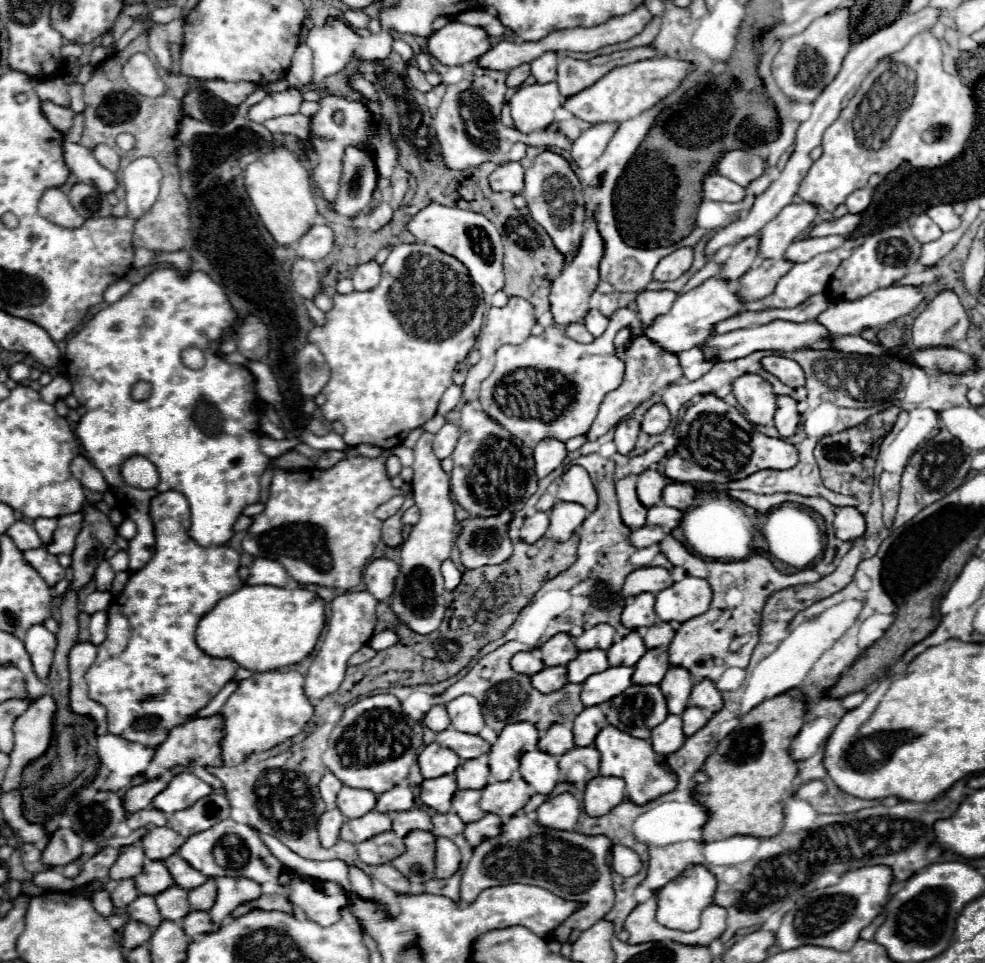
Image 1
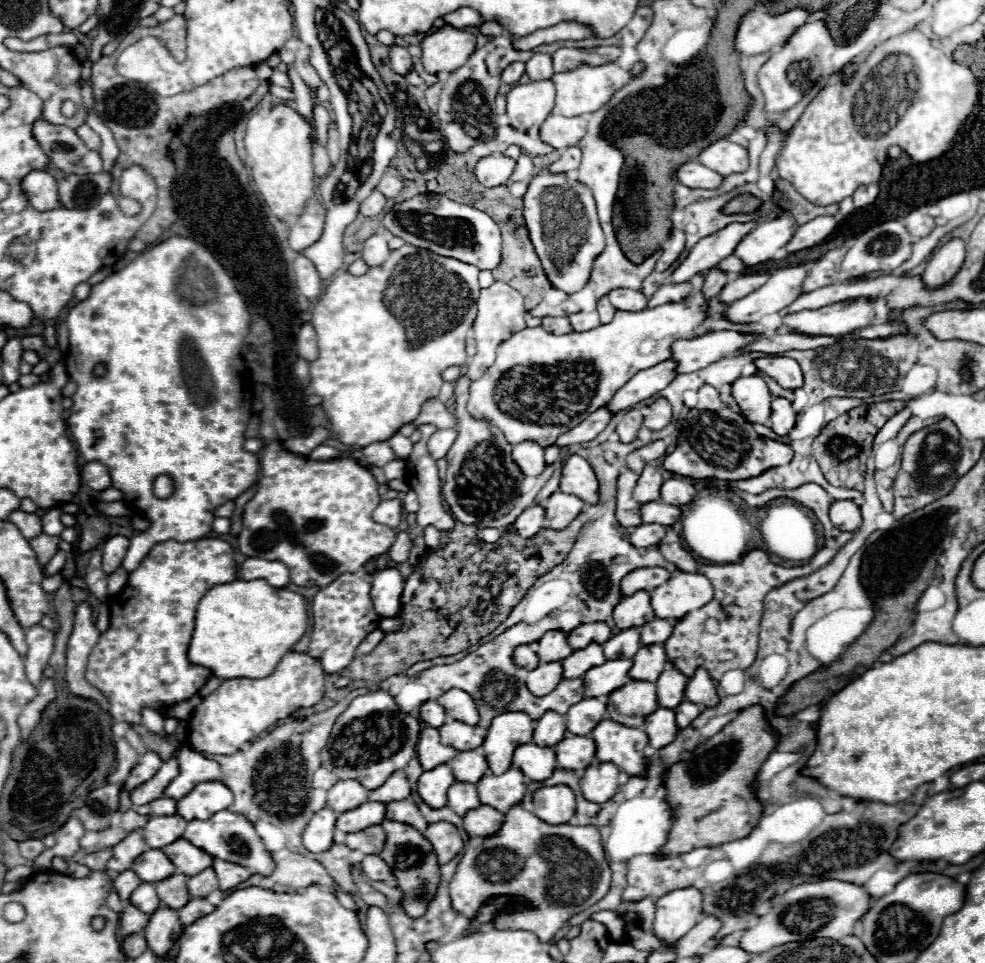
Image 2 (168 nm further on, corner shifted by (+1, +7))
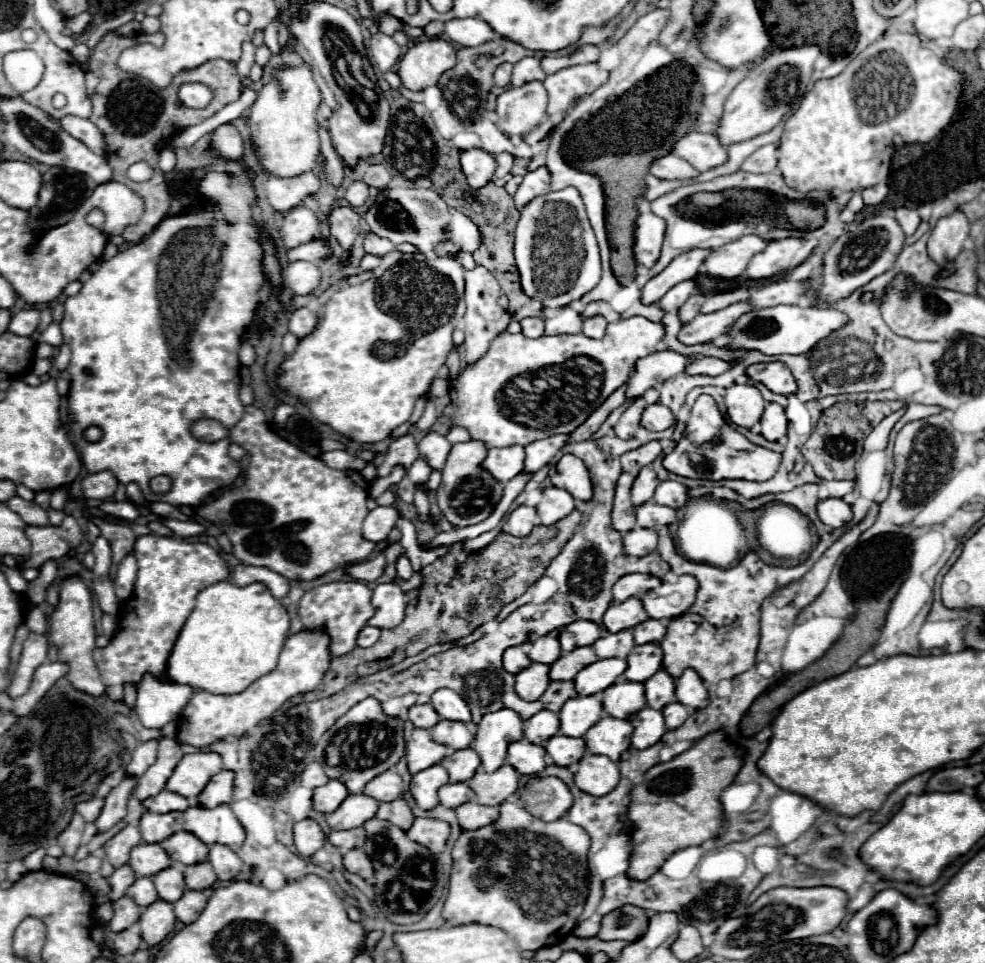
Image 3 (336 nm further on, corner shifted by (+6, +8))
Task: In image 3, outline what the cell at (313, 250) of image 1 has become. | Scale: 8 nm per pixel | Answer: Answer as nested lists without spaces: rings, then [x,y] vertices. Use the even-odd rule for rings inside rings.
[[[298,206],[286,214],[282,226],[282,242],[286,248],[296,248],[300,244],[318,240],[318,234],[320,234],[320,220],[312,210]]]

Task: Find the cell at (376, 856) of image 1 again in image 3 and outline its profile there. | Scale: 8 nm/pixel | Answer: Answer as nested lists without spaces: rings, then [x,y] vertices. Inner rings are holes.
[[[352,828],[352,830],[332,830],[328,834],[328,842],[342,848],[344,852],[350,850],[350,848],[362,848],[366,840],[366,834],[362,832],[362,828]]]

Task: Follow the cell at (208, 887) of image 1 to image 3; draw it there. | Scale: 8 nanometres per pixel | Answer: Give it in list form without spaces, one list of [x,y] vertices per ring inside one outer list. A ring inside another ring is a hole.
[[[200,862],[192,866],[184,866],[184,880],[186,880],[186,888],[190,890],[206,890],[212,888],[218,878],[210,862]]]

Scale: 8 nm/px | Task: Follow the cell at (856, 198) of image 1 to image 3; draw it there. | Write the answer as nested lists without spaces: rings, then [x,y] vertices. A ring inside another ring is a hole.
[[[882,182],[882,184],[876,184],[876,186],[866,188],[866,190],[862,192],[862,198],[864,198],[866,204],[876,206],[876,204],[880,204],[880,202],[886,198],[886,194],[888,194],[888,184]]]

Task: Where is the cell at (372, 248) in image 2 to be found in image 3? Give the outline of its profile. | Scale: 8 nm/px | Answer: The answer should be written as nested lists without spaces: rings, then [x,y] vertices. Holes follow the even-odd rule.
[[[368,232],[368,234],[364,236],[364,250],[366,250],[368,254],[384,256],[384,254],[392,252],[394,248],[396,248],[396,246],[394,246],[390,240],[380,238],[380,236],[374,236],[374,232]]]

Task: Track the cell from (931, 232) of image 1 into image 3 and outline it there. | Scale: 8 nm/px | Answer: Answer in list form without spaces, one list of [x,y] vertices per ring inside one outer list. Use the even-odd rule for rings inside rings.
[[[898,208],[896,210],[896,220],[900,222],[900,226],[902,226],[902,230],[904,230],[906,236],[912,236],[916,232],[918,224],[920,224],[920,216],[912,208]]]

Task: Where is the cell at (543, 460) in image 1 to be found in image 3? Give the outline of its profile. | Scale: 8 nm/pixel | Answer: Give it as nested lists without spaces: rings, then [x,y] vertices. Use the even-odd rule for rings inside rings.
[[[510,446],[510,448],[488,448],[486,458],[482,460],[480,468],[492,474],[494,480],[506,484],[522,470],[524,460],[524,448],[522,446]]]

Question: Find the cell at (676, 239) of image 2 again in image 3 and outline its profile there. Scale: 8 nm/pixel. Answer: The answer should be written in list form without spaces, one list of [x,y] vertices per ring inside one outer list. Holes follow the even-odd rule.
[[[640,212],[634,222],[634,258],[640,266],[652,266],[662,248],[666,222],[652,212]]]

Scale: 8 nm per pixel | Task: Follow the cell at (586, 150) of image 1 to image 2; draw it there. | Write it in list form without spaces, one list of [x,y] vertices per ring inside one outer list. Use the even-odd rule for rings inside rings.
[[[571,145],[571,147],[567,147],[563,151],[559,161],[549,165],[549,171],[553,171],[553,173],[569,173],[569,171],[573,171],[573,169],[577,169],[581,165],[581,155],[583,153],[579,151],[579,147]]]

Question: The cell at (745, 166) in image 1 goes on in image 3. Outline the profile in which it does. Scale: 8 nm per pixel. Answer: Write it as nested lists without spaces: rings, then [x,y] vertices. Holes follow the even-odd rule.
[[[698,130],[686,132],[674,146],[672,154],[684,158],[698,172],[706,172],[728,160],[728,150],[714,140],[714,134],[702,134]]]

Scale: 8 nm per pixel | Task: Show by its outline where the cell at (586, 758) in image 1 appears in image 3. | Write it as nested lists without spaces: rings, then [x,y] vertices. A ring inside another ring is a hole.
[[[562,734],[552,736],[544,744],[544,748],[546,748],[548,756],[552,758],[552,762],[558,766],[572,766],[572,764],[580,762],[580,758],[586,752],[586,744],[582,738],[570,738],[570,736],[562,736]]]

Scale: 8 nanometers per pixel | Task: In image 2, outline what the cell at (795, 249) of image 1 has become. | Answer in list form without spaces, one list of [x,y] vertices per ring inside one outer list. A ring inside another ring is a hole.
[[[729,255],[729,257],[725,257],[717,267],[723,269],[723,271],[729,271],[731,275],[741,275],[741,273],[747,269],[747,265],[745,265],[737,255]]]

